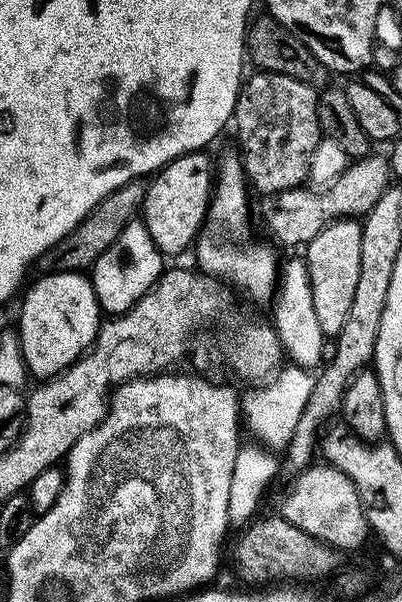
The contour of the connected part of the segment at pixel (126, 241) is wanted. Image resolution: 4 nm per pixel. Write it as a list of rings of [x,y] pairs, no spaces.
[[[135,218],[128,221],[124,230],[106,247],[104,254],[96,258],[88,275],[101,311],[116,317],[132,310],[138,299],[148,294],[148,290],[162,277],[163,271],[162,252],[156,246],[156,242],[152,242],[152,234],[148,234],[145,224],[141,219]]]

